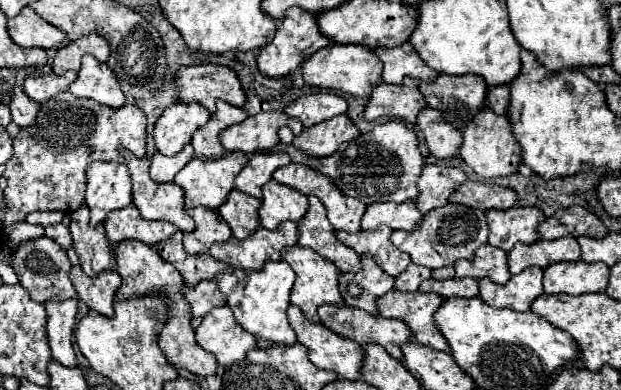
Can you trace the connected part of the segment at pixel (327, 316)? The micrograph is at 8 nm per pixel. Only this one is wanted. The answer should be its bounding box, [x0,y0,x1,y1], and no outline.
[318,305,412,361]

